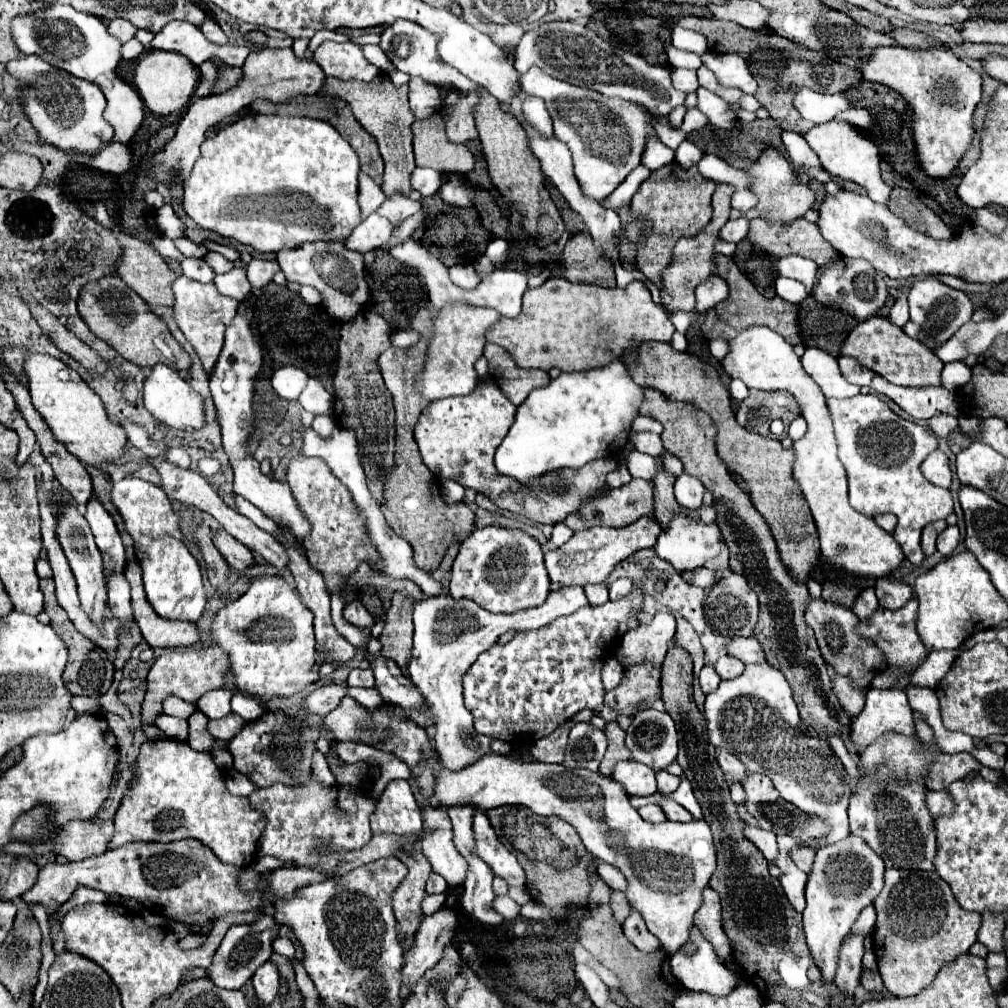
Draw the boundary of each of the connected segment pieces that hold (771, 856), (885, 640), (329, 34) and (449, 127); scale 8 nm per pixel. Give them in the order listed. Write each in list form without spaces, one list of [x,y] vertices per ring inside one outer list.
[[[744,823],[744,833],[746,839],[750,839],[768,859],[768,863],[774,863],[778,859],[778,843],[776,843],[776,835],[770,831],[764,831],[760,827],[754,827],[750,823]]]
[[[910,599],[902,609],[896,609],[896,611],[880,607],[868,619],[860,619],[858,625],[854,627],[854,631],[858,635],[862,635],[864,639],[872,641],[874,645],[878,645],[878,649],[886,655],[888,665],[896,665],[896,667],[906,669],[908,673],[914,673],[918,669],[918,665],[930,653],[924,647],[924,643],[922,643],[922,639],[920,639],[920,635],[916,631],[916,617],[918,617],[918,601]]]
[[[318,31],[318,33],[310,39],[310,45],[308,45],[304,57],[306,57],[306,59],[312,59],[312,53],[316,51],[316,47],[318,47],[322,41],[326,41],[326,39],[332,39],[332,41],[346,41],[346,39],[350,39],[350,37],[344,35],[344,33],[336,33],[336,31]]]
[[[462,93],[458,105],[444,107],[440,113],[446,117],[446,135],[454,143],[466,143],[478,137],[474,123],[474,105],[478,105],[476,93]]]

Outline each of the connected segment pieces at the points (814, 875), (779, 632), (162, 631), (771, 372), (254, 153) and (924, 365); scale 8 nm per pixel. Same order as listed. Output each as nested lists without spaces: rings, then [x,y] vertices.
[[[850,835],[838,843],[816,849],[814,865],[812,865],[812,871],[806,881],[806,909],[802,915],[804,915],[806,941],[808,941],[808,947],[814,955],[816,965],[822,969],[824,981],[834,981],[838,949],[840,949],[844,937],[850,933],[854,921],[858,919],[858,913],[878,897],[878,893],[882,891],[882,885],[884,885],[884,861],[860,837]]]
[[[645,389],[640,415],[654,417],[664,425],[664,447],[682,461],[688,475],[698,477],[702,485],[712,491],[714,499],[718,499],[716,521],[728,541],[730,569],[742,573],[760,599],[760,619],[754,633],[758,641],[762,641],[766,657],[776,669],[784,673],[794,691],[794,701],[802,719],[802,733],[814,733],[828,739],[826,731],[832,731],[846,741],[850,735],[850,717],[844,713],[842,707],[838,707],[838,701],[834,701],[834,695],[830,693],[830,677],[826,671],[828,667],[820,655],[812,629],[804,621],[808,587],[800,585],[788,571],[788,567],[782,565],[770,527],[750,503],[750,495],[736,485],[724,461],[718,457],[714,421],[702,409],[690,403],[674,403],[664,393],[653,389]]]
[[[132,561],[124,569],[130,587],[132,587],[132,609],[134,619],[142,631],[142,637],[150,647],[186,647],[194,645],[200,639],[196,623],[190,621],[168,621],[154,613],[152,605],[146,599],[142,585],[142,569],[138,561]]]
[[[750,327],[740,331],[740,335],[730,341],[730,353],[720,361],[720,365],[728,377],[744,381],[750,389],[784,389],[792,393],[800,405],[802,415],[808,421],[808,431],[794,443],[796,461],[792,475],[802,487],[802,493],[814,515],[824,559],[834,567],[872,579],[890,575],[904,561],[904,553],[890,533],[878,527],[872,517],[858,513],[848,503],[846,471],[838,461],[838,445],[832,429],[832,417],[826,407],[826,397],[812,377],[802,369],[800,357],[794,353],[792,345],[768,327]]]
[[[252,113],[252,115],[238,119],[236,123],[228,125],[226,129],[218,131],[214,137],[210,137],[202,143],[202,155],[194,165],[194,171],[188,179],[188,185],[184,187],[184,211],[202,229],[210,229],[222,237],[236,239],[238,243],[250,245],[258,251],[280,251],[282,247],[298,247],[298,245],[304,245],[306,241],[320,241],[320,239],[342,241],[352,233],[352,229],[360,222],[360,208],[358,201],[356,201],[356,197],[358,197],[358,171],[360,171],[360,167],[358,167],[356,151],[332,125],[326,125],[326,121],[308,119],[308,117],[282,117],[282,115]]]
[[[870,317],[856,325],[842,343],[840,355],[854,357],[862,367],[882,375],[886,381],[902,387],[926,387],[940,385],[940,373],[944,363],[936,357],[932,349],[916,339],[910,339],[902,329],[890,323],[886,317]]]

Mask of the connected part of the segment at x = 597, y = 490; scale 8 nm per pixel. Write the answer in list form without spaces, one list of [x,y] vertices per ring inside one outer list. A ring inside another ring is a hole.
[[[478,383],[470,395],[448,397],[432,401],[424,407],[414,437],[420,447],[422,459],[438,479],[454,479],[464,487],[470,487],[486,495],[498,509],[510,511],[542,525],[556,525],[570,513],[580,511],[586,503],[606,493],[610,487],[606,475],[618,467],[616,459],[594,459],[582,469],[558,469],[536,477],[532,483],[522,485],[518,493],[518,481],[498,473],[494,467],[494,451],[506,437],[516,407],[494,383]]]

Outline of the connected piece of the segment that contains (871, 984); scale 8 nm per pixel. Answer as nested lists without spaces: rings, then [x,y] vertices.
[[[862,969],[860,983],[862,983],[868,991],[878,991],[878,989],[884,989],[884,985],[882,985],[882,977],[880,977],[880,973],[878,973],[878,971]]]

